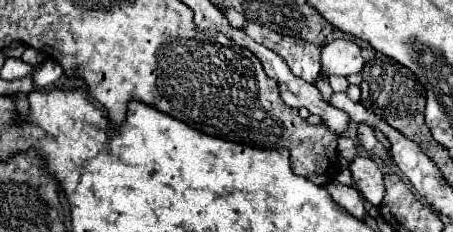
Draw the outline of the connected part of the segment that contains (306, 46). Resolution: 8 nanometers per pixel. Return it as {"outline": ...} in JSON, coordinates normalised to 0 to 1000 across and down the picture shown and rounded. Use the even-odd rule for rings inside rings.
{"outline":[[[541,103],[532,121],[545,155],[554,155],[563,181],[581,190],[594,216],[607,216],[607,233],[616,233],[629,276],[638,284],[638,302],[669,336],[673,353],[691,362],[695,336],[709,319],[709,276],[704,276],[704,233],[709,216],[682,181],[664,181],[660,164],[642,164],[642,155],[620,155],[585,112],[572,103]]]}

